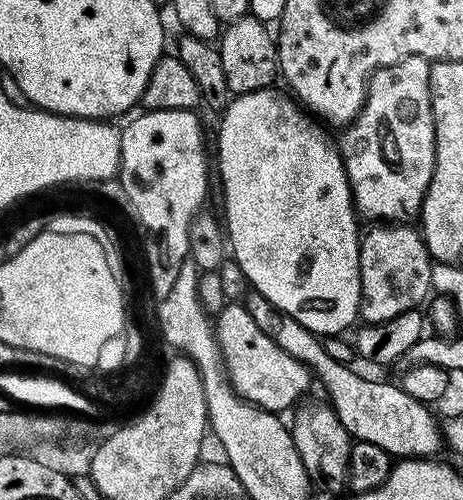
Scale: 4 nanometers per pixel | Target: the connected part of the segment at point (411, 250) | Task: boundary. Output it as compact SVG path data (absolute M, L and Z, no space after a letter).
M380 222L369 232L363 233L360 242L360 314L364 324L381 324L403 312L410 312L421 307L424 299L429 299L428 291L434 288L434 261L428 252L423 235L415 227L404 222Z

